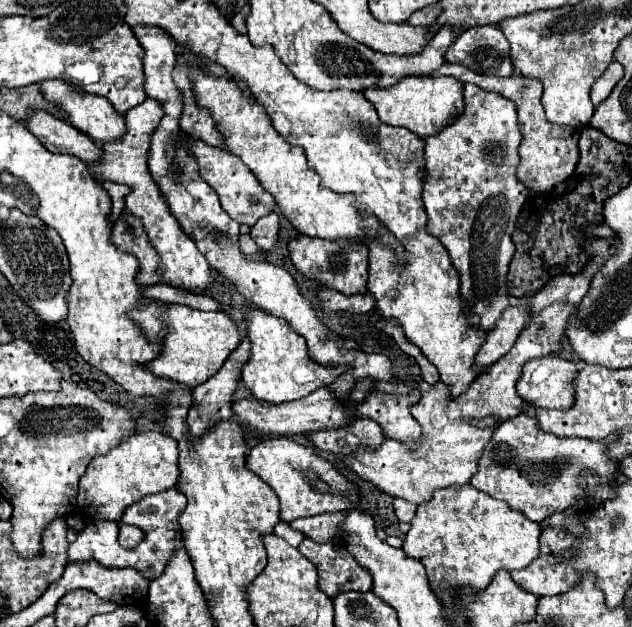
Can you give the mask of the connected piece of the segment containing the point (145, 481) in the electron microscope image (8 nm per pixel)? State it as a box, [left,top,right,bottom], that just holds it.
[78,432,178,520]

